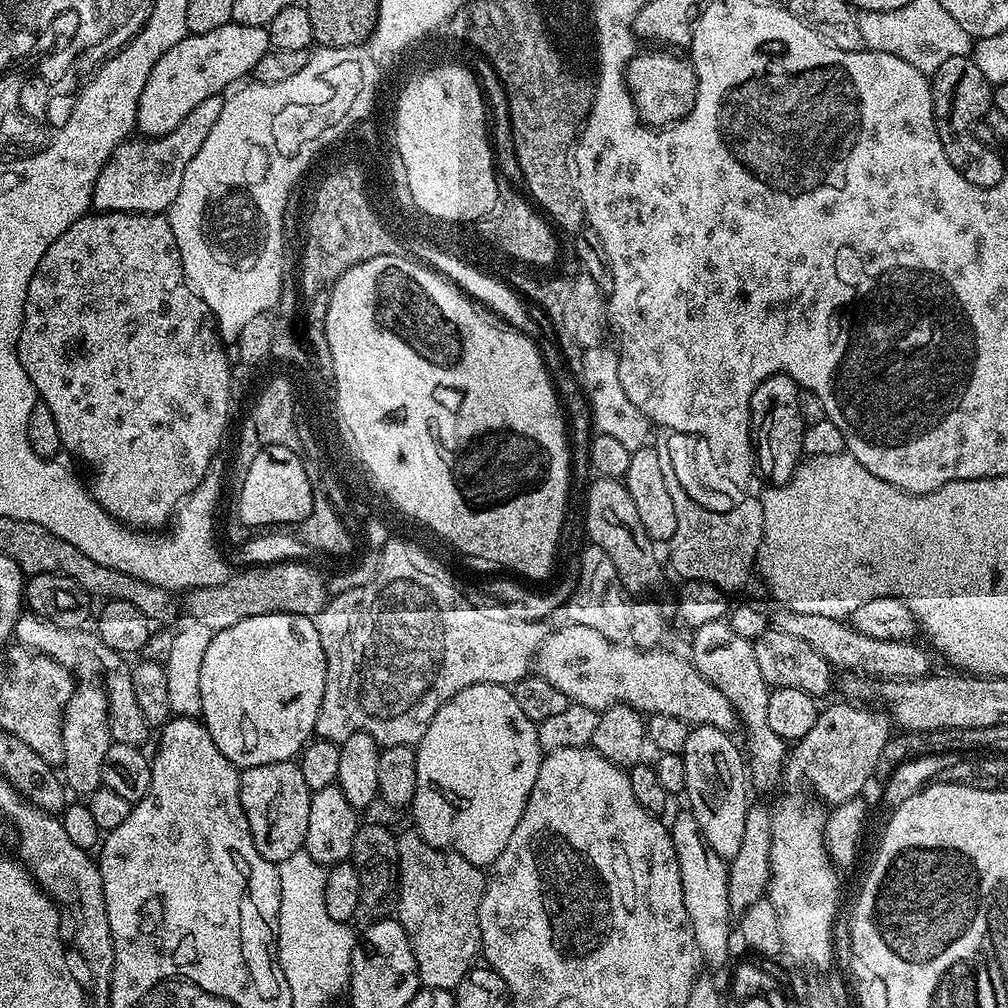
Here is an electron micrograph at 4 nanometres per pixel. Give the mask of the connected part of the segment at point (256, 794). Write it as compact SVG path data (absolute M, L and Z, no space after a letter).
M292 760L270 762L262 766L245 768L240 772L240 805L244 811L244 817L248 823L254 846L258 850L258 854L262 854L262 858L266 858L266 862L278 866L286 858L290 858L290 854L303 849L306 826L310 823L312 794L306 786L306 782L302 779L302 770L299 763Z

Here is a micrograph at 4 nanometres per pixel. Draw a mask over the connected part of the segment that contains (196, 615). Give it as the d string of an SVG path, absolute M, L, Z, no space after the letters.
M285 562L248 566L237 574L229 575L218 586L193 588L183 597L182 608L193 620L200 620L210 630L220 632L242 618L254 618L258 614L271 612L289 612L299 616L316 617L322 611L330 597L325 577L319 576L308 562Z

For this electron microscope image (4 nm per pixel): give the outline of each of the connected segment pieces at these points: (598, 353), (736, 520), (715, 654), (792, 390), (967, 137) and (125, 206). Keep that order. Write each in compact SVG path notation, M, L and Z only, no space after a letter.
M609 346L590 347L583 350L579 357L580 372L578 379L584 389L584 395L588 397L588 411L592 413L593 429L599 434L610 434L610 438L615 438L617 442L622 442L626 450L632 453L637 452L639 448L649 447L653 439L653 425L626 398L626 390L622 390L622 382L618 379L618 352L615 347Z
M664 438L658 440L654 444L658 462L670 499L674 501L674 514L678 514L678 526L666 544L672 568L678 575L684 576L685 581L701 580L722 589L725 594L733 594L747 582L758 560L760 542L764 538L764 515L759 499L745 499L744 503L728 512L706 510L698 501L690 498L686 490L682 490L682 482L678 482L670 462L668 441Z
M727 619L706 622L700 628L695 629L691 635L690 659L692 664L702 674L702 678L706 678L711 684L718 686L722 694L726 694L726 699L740 715L743 735L748 735L746 760L751 771L753 768L760 780L774 775L785 763L786 742L778 734L774 734L774 730L770 730L770 718L766 714L770 687L763 680L758 668L753 641L742 638L742 634L734 634Z
M787 372L767 376L752 391L750 424L754 429L754 456L758 461L759 475L761 472L772 486L785 484L802 463L806 419L804 420L804 412L800 409L800 395L800 385Z
M971 55L958 58L946 58L936 72L931 73L932 113L936 119L938 138L946 150L946 158L950 158L950 166L979 188L993 188L1002 182L1006 174L1004 160L996 152L991 152L976 137L976 127L981 127L984 115L992 107L993 85L978 70L975 59Z
M223 95L206 98L206 102L190 110L190 114L186 114L186 118L182 118L182 122L166 135L129 138L116 147L94 182L92 208L97 212L167 213L174 198L178 198L186 166L190 166L194 154L202 150L202 142L206 142L210 130L214 130L214 122L218 122L222 114L224 101Z

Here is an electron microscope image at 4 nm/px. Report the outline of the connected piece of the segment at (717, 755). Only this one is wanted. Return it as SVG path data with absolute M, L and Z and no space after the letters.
M702 724L689 731L682 753L686 766L684 792L688 796L687 807L698 822L710 850L725 862L731 862L742 847L750 807L748 780L744 777L746 760L732 740L735 739L729 733L718 730L713 724Z

